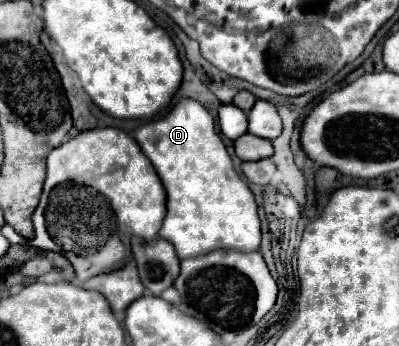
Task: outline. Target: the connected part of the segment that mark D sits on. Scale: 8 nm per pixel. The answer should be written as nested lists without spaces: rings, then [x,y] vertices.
[[[180,100],[166,116],[136,128],[134,138],[140,144],[146,158],[154,164],[168,192],[168,214],[160,228],[160,238],[174,244],[174,250],[178,252],[180,260],[204,256],[214,250],[238,250],[238,252],[260,250],[262,232],[260,232],[260,218],[258,218],[258,206],[254,194],[234,170],[232,158],[226,152],[226,146],[216,132],[214,120],[200,102]]]

